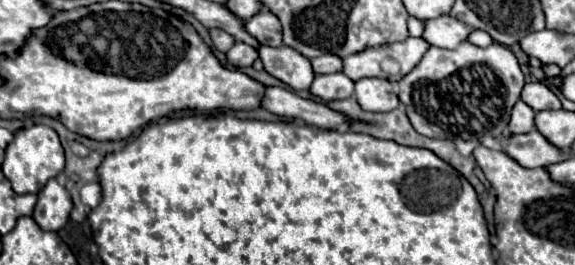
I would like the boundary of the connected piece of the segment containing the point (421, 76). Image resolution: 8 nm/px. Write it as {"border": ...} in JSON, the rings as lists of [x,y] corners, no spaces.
{"border":[[[463,41],[457,49],[429,47],[423,59],[395,83],[399,101],[405,105],[411,125],[433,139],[477,141],[483,135],[505,133],[509,111],[521,95],[525,77],[515,55],[499,43],[481,49]]]}

